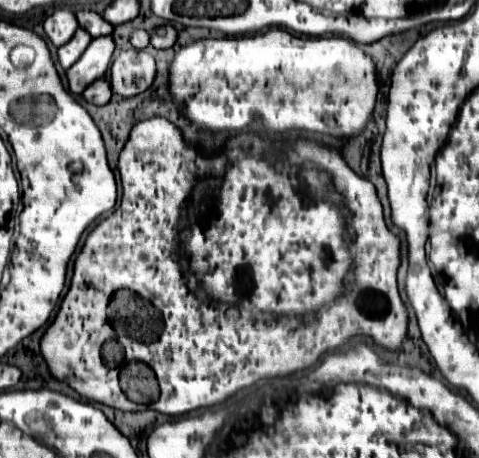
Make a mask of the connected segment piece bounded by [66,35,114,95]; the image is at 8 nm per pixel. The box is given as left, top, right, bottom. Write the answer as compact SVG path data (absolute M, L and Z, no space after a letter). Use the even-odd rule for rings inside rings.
M110 35L92 39L92 43L84 51L84 55L66 71L68 85L74 95L80 95L90 83L104 77L104 73L110 65L112 51L114 51L114 41Z

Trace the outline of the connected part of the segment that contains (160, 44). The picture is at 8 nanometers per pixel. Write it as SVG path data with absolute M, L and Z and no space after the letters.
M160 25L150 31L150 45L156 49L170 49L176 41L176 29L172 25Z

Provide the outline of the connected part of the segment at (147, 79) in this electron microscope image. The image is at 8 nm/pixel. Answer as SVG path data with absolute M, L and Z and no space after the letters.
M122 51L112 67L110 67L110 87L112 93L120 95L120 97L134 97L144 93L156 75L156 65L154 65L154 57L146 51Z

